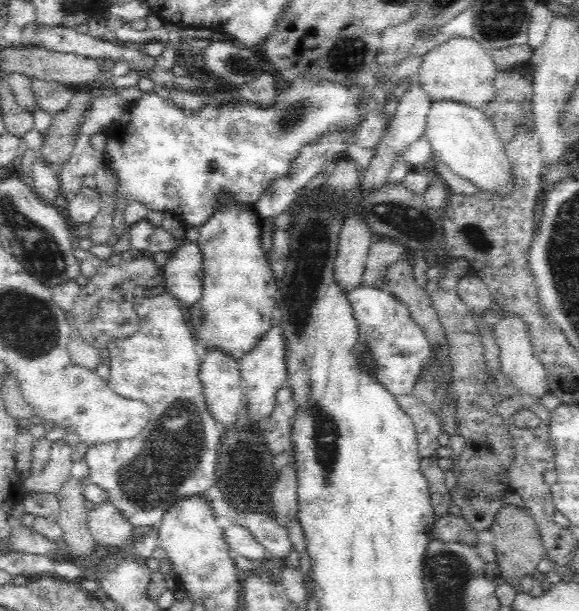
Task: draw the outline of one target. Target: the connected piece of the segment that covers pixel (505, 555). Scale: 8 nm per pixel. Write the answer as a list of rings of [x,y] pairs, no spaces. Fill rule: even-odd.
[[[505,505],[497,513],[496,523],[491,526],[490,531],[494,536],[492,545],[496,552],[495,562],[501,569],[501,577],[504,582],[507,581],[516,588],[521,579],[526,576],[532,576],[538,570],[539,561],[546,558],[537,523],[525,507]]]

